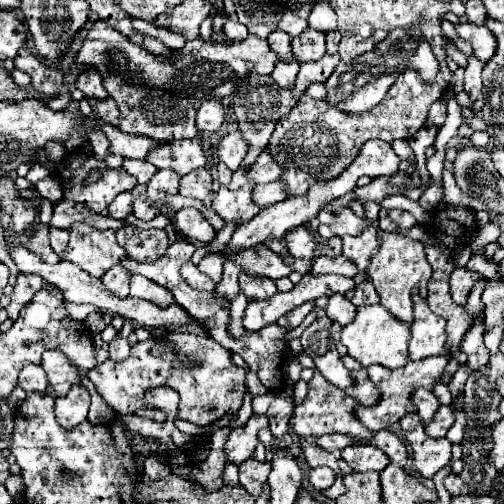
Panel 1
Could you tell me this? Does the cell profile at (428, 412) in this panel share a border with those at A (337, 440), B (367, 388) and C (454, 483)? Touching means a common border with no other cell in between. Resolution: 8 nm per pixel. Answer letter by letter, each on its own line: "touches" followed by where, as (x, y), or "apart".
A: apart
B: apart
C: apart

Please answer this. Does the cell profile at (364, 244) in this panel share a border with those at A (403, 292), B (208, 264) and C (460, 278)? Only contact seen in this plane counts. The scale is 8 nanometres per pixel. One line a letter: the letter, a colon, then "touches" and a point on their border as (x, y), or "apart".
A: touches (376, 251)
B: apart
C: apart

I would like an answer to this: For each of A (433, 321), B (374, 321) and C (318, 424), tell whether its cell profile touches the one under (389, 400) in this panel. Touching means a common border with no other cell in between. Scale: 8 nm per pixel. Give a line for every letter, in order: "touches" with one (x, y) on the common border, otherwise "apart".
A: touches (430, 356)
B: touches (387, 367)
C: touches (361, 422)

